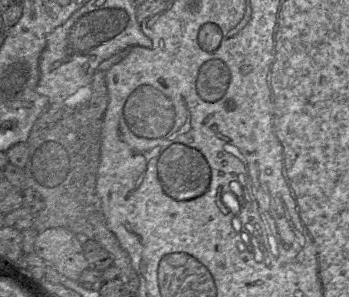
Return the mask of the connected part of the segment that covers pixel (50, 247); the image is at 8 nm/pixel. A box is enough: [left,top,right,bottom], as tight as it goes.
[33,228,88,281]

